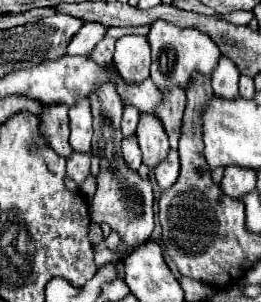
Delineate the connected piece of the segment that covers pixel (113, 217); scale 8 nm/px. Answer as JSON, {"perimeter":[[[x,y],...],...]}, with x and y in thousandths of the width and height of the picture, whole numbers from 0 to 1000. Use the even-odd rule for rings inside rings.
{"perimeter":[[[429,262],[391,275],[368,301],[337,315],[352,387],[360,387],[360,454],[352,454],[352,507],[383,526],[383,579],[375,579],[375,626],[345,666],[345,719],[360,738],[414,738],[490,825],[513,825],[559,805],[590,758],[590,692],[582,692],[582,606],[544,593],[521,566],[490,566],[475,553],[475,526],[460,526],[460,394],[475,341],[444,308],[444,281]]]}

